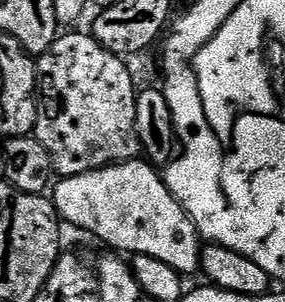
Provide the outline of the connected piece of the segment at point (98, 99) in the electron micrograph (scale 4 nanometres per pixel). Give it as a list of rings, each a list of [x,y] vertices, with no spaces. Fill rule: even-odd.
[[[70,30],[59,35],[45,54],[36,60],[36,103],[38,117],[34,123],[33,137],[41,142],[44,150],[52,154],[55,173],[59,177],[75,176],[109,164],[121,164],[139,155],[140,145],[134,129],[136,122],[136,87],[134,76],[126,69],[127,61],[100,46],[93,35]]]

